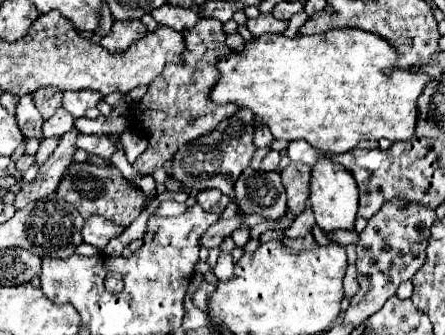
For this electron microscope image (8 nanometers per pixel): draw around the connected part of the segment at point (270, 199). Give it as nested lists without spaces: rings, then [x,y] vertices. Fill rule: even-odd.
[[[247,167],[233,191],[235,203],[243,213],[259,213],[267,219],[279,219],[285,213],[285,187],[277,171],[261,173]]]

